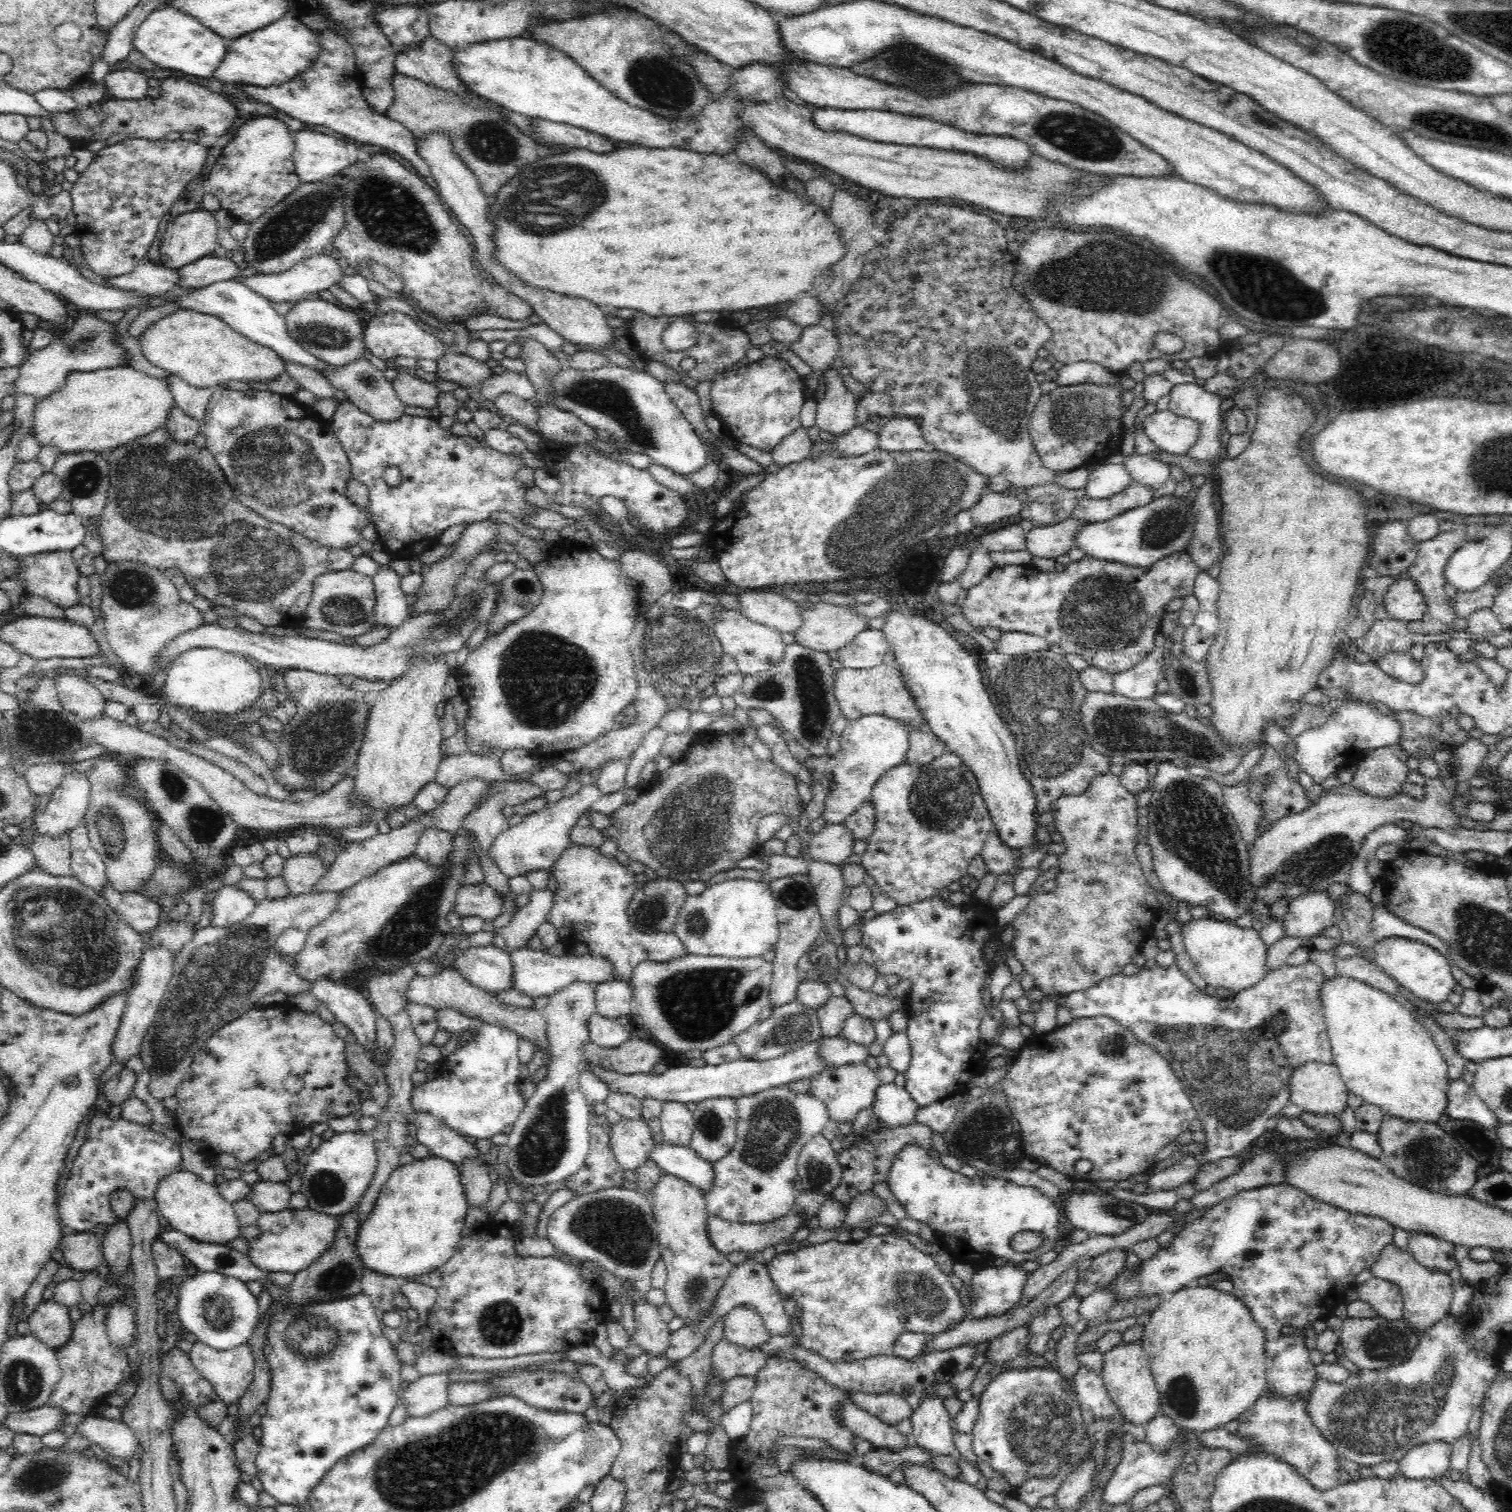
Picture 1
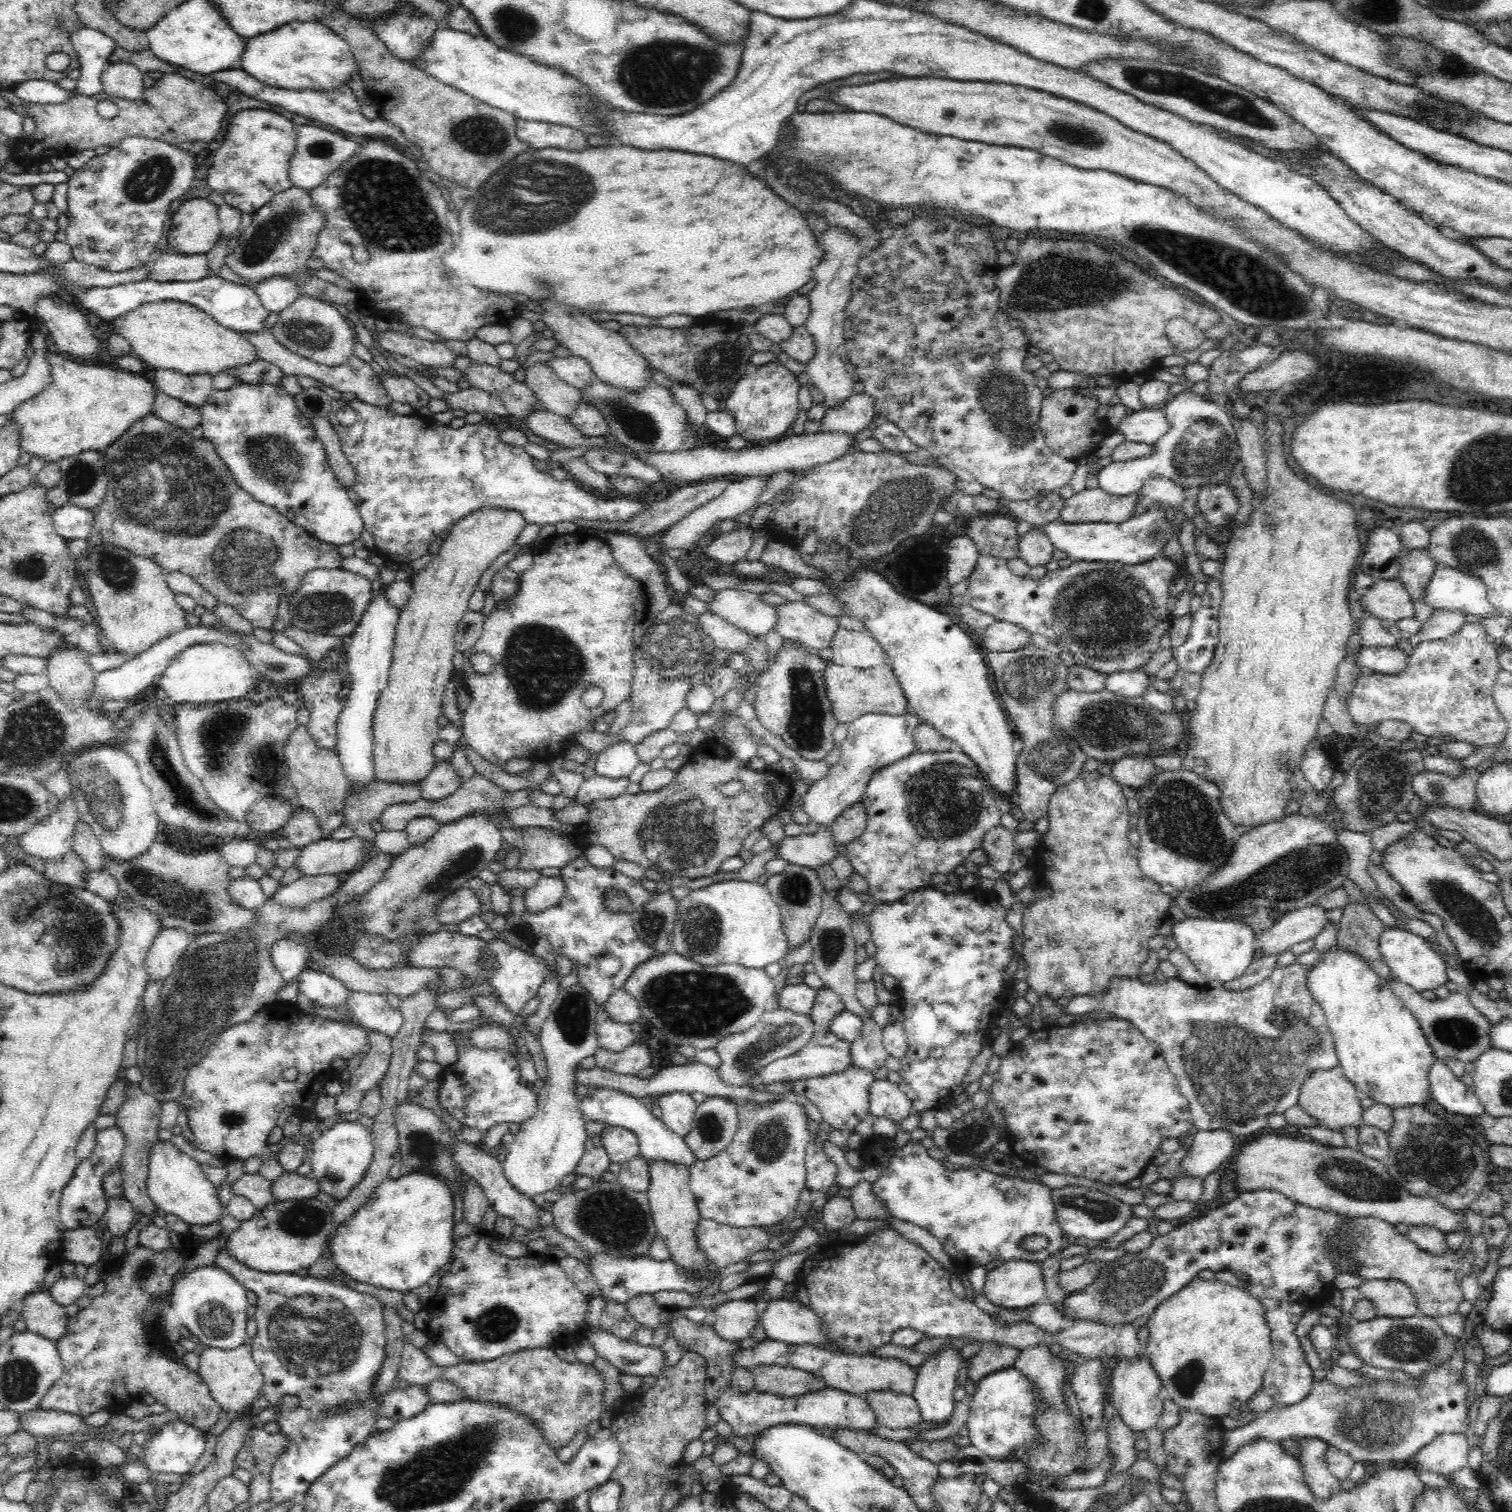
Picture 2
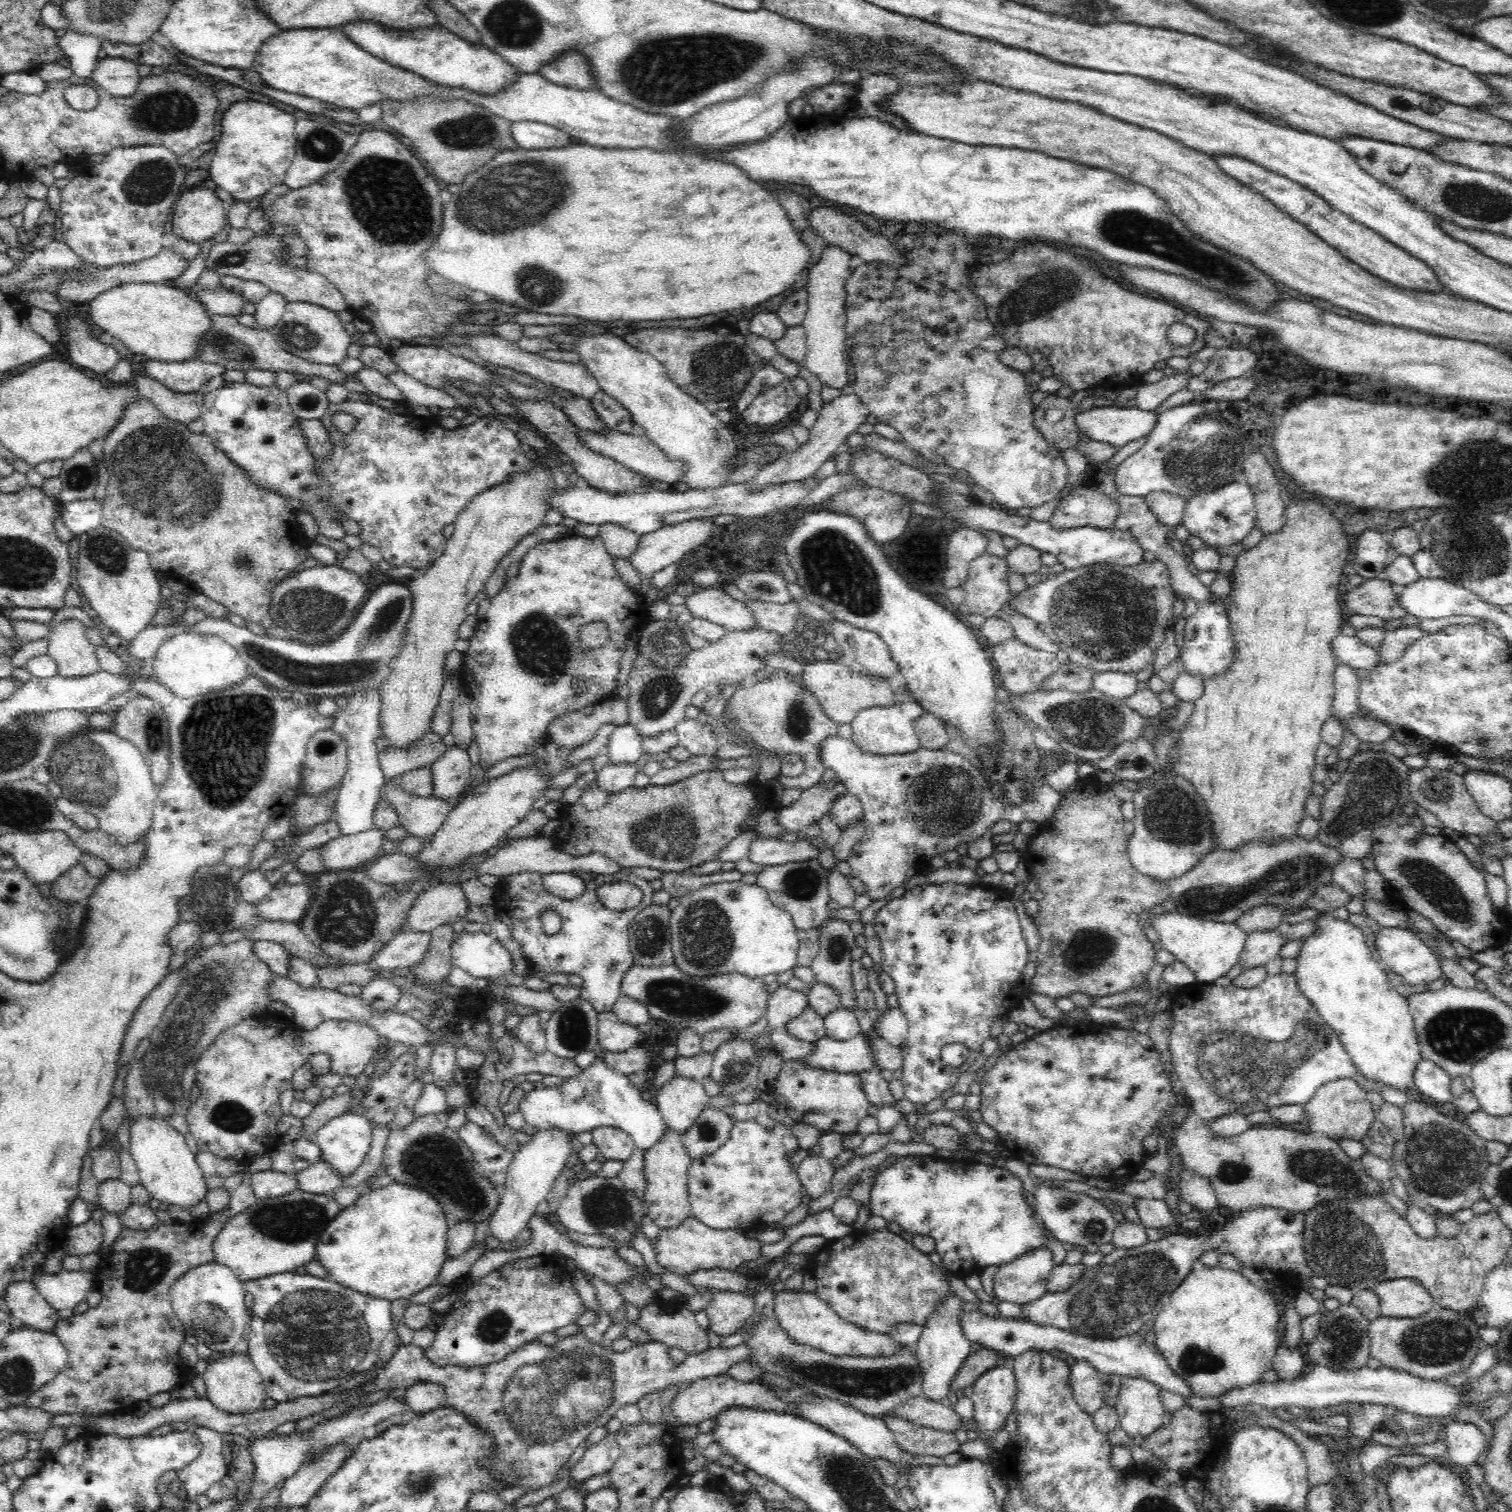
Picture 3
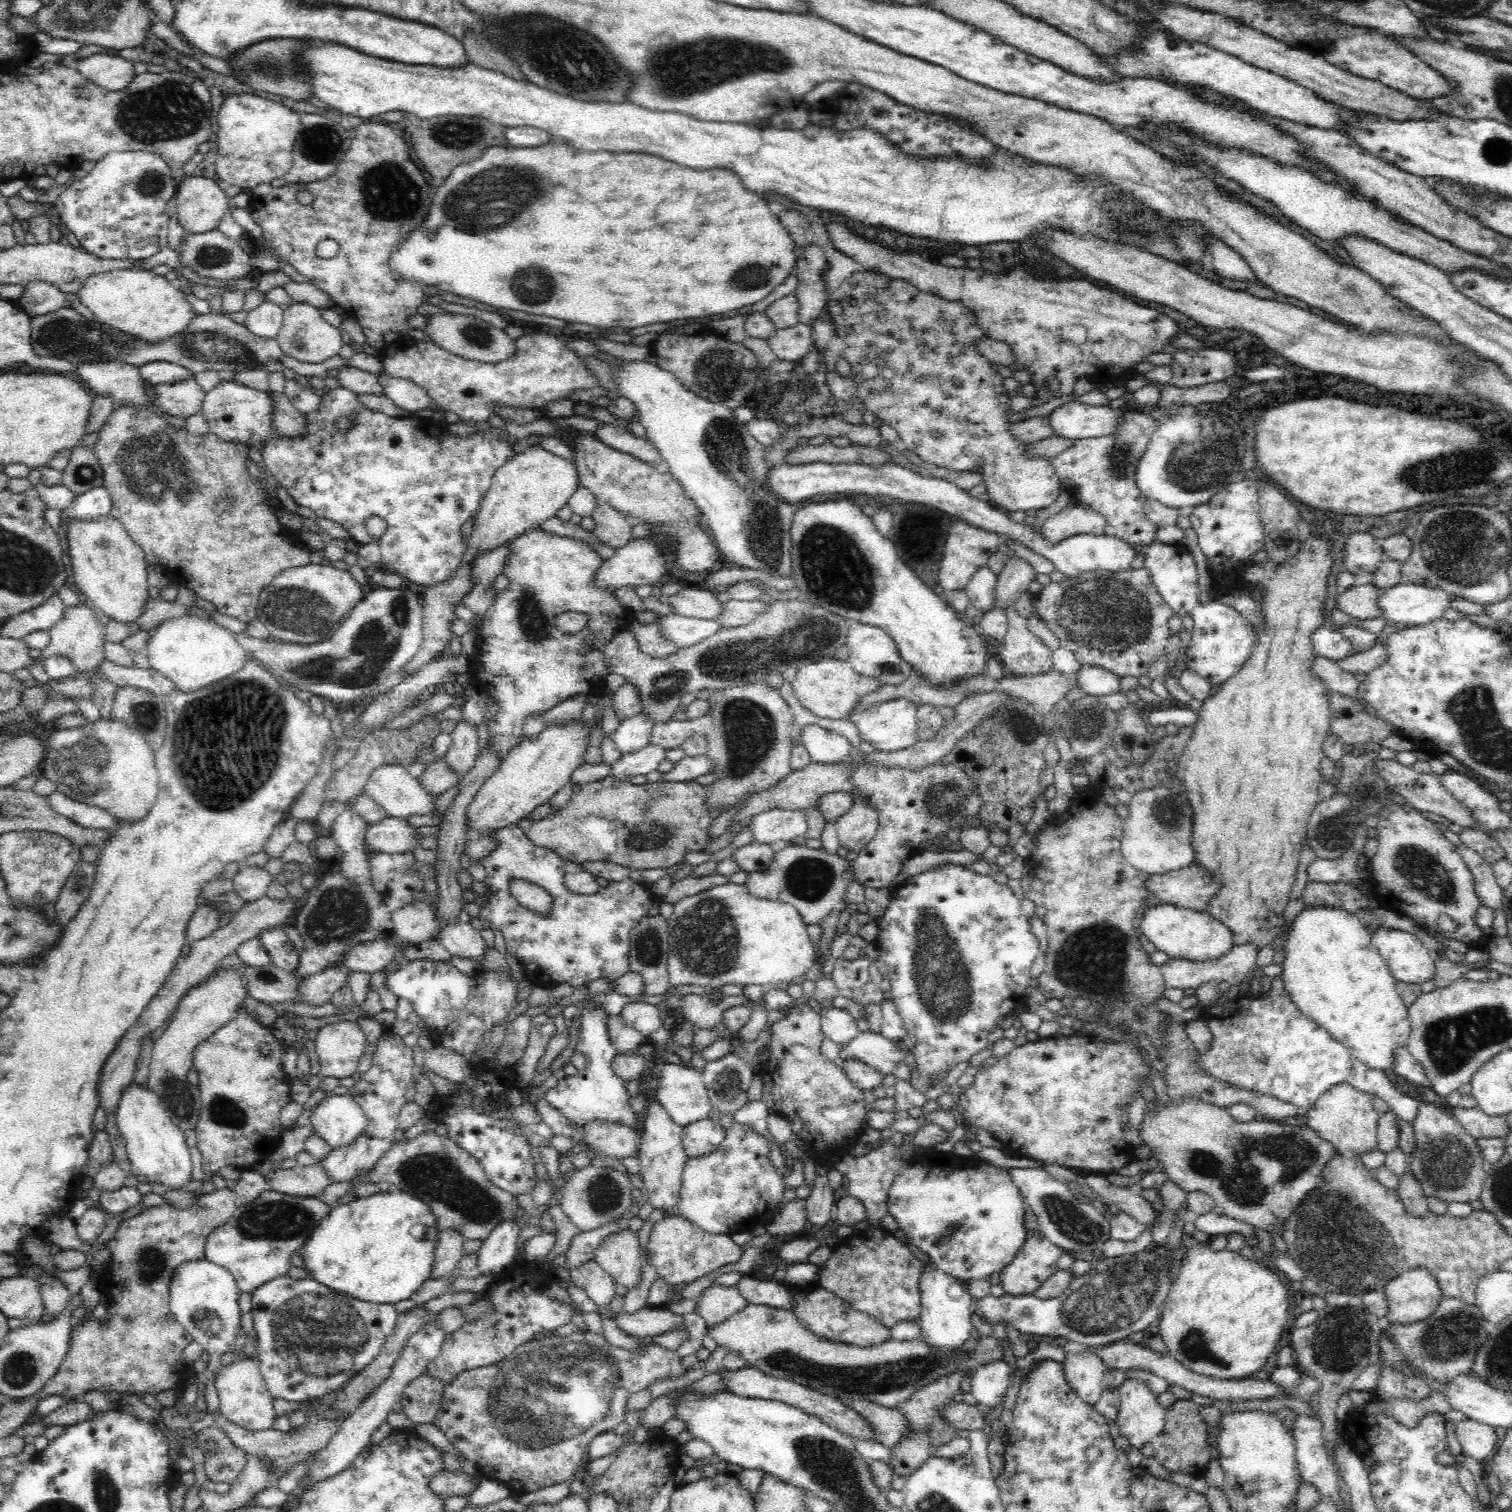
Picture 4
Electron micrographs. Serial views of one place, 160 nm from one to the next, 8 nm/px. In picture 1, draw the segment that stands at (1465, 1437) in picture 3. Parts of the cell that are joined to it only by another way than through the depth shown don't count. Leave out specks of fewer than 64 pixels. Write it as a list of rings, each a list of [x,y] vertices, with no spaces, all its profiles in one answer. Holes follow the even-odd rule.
[[[1431,1441],[1416,1446],[1406,1453],[1402,1460],[1399,1460],[1399,1469],[1406,1478],[1414,1480],[1431,1478],[1434,1480],[1448,1470],[1452,1453],[1452,1444]]]

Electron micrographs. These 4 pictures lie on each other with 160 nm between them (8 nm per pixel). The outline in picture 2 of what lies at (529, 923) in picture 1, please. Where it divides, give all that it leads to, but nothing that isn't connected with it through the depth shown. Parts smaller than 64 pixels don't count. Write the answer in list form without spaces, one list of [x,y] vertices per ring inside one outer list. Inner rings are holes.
[[[541,876],[535,886],[524,892],[525,908],[530,913],[538,913],[558,905],[566,896],[565,882],[561,876]]]

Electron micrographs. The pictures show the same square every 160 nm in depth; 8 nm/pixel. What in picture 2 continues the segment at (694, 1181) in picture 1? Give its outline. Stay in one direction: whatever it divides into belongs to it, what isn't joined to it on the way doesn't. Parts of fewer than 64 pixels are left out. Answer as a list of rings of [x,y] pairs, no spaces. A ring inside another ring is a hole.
[[[589,1088],[583,1098],[579,1098],[579,1108],[584,1122],[602,1122],[606,1126],[615,1126],[632,1131],[638,1141],[639,1154],[646,1160],[663,1160],[671,1164],[690,1166],[696,1158],[684,1142],[683,1137],[670,1130],[660,1118],[652,1114],[640,1098],[624,1094],[615,1088]]]

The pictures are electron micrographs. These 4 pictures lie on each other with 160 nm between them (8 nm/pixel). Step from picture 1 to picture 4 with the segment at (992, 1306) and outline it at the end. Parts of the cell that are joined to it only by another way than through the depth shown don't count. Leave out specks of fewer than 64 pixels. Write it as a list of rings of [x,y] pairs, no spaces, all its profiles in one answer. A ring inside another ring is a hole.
[[[1026,1209],[1024,1214],[1024,1231],[1026,1231],[1026,1240],[1024,1240],[1022,1248],[1018,1251],[1016,1258],[1000,1272],[1001,1284],[1005,1292],[1014,1296],[1032,1295],[1034,1290],[1038,1290],[1040,1284],[1059,1269],[1056,1262],[1064,1253],[1064,1250],[1059,1246],[1052,1244],[1045,1238],[1035,1214],[1028,1209]]]

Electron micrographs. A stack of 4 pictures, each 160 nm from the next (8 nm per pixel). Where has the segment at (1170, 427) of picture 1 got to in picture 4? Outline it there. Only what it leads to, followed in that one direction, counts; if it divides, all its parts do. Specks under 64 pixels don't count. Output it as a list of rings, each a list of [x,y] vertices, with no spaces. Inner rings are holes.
[[[1074,400],[1056,407],[1044,418],[1054,436],[1074,442],[1113,434],[1117,430],[1116,414],[1106,405],[1091,406]]]

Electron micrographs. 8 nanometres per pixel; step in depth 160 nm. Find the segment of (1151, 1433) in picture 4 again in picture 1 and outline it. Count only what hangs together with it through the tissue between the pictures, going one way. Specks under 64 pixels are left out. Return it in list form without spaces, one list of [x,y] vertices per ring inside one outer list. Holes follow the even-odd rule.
[[[1141,1342],[1120,1343],[1108,1353],[1103,1354],[1103,1359],[1103,1384],[1112,1403],[1118,1407],[1120,1414],[1126,1421],[1132,1424],[1146,1425],[1161,1410],[1161,1402],[1143,1345]]]

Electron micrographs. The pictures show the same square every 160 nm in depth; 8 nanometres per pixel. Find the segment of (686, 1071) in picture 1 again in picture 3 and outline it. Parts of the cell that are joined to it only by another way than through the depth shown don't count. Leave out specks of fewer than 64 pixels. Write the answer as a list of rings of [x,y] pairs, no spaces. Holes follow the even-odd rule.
[[[862,1032],[845,1041],[835,1041],[827,1036],[818,1039],[816,1052],[805,1059],[814,1068],[842,1073],[858,1073],[879,1068],[871,1040]]]

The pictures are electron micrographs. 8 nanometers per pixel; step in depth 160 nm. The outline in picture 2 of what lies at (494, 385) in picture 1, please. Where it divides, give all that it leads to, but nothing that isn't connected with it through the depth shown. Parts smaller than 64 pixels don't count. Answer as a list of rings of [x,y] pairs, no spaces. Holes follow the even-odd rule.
[[[468,388],[456,392],[456,394],[443,395],[440,400],[447,403],[450,410],[460,409],[466,413],[492,413],[497,416],[507,415],[505,407],[498,397],[487,394],[484,390],[476,388]]]

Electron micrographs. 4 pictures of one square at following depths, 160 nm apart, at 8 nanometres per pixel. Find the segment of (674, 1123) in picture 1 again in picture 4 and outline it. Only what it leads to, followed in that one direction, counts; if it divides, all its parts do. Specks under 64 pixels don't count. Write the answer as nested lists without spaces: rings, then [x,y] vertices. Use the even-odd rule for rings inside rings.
[[[668,1063],[661,1072],[658,1088],[652,1094],[662,1103],[662,1107],[666,1109],[670,1118],[683,1127],[708,1117],[711,1110],[706,1087],[702,1083],[701,1071],[692,1066],[686,1067],[683,1064]]]

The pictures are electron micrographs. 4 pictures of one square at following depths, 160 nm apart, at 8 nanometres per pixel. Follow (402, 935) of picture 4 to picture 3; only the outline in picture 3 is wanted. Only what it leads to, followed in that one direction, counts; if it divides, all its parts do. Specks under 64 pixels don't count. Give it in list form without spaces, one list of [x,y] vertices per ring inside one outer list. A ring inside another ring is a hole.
[[[440,883],[419,890],[415,904],[406,913],[408,931],[428,933],[440,924],[462,920],[468,905],[459,884]]]

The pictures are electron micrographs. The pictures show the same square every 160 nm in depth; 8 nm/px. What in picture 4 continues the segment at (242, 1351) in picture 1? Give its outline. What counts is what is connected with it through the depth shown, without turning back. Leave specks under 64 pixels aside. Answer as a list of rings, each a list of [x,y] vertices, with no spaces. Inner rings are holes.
[[[252,1358],[234,1362],[215,1375],[215,1386],[220,1400],[219,1408],[223,1418],[230,1419],[251,1432],[272,1429],[277,1418],[274,1412],[274,1398],[266,1387],[260,1366],[260,1362]]]

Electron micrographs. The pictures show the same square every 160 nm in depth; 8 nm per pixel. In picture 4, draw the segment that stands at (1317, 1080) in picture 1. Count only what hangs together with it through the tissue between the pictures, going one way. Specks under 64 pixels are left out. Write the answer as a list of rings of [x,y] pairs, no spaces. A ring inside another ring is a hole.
[[[1340,1083],[1327,1090],[1318,1102],[1306,1110],[1307,1126],[1318,1133],[1320,1138],[1335,1146],[1336,1154],[1351,1150],[1355,1156],[1375,1151],[1378,1146],[1378,1119],[1380,1114],[1372,1104],[1373,1096],[1356,1090],[1351,1084]]]

